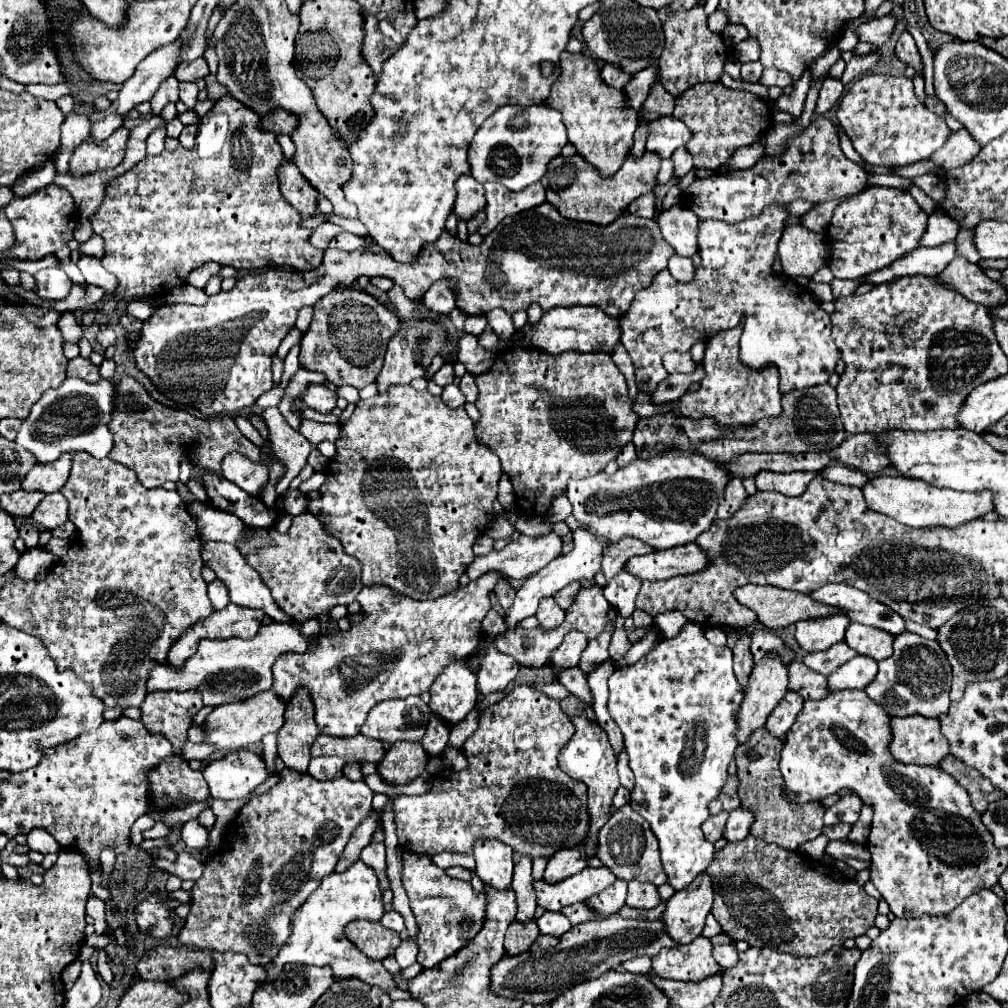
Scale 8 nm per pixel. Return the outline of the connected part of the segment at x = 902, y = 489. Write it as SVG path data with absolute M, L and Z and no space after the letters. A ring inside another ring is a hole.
M872 477L864 485L864 497L870 509L882 511L892 519L912 527L912 529L932 529L932 527L960 527L972 519L980 519L982 515L994 511L994 493L980 491L980 493L966 493L954 491L946 487L934 487L920 479L904 479L904 477Z

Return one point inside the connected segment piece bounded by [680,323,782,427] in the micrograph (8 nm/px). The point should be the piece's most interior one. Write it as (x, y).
(731, 392)

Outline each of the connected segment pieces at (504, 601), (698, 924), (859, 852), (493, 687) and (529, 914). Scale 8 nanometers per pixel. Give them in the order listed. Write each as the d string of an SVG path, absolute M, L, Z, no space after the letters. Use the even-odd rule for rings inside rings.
M504 579L504 581L500 581L498 583L498 587L496 587L496 591L494 591L496 595L498 595L498 601L500 601L500 605L504 607L504 609L508 609L508 607L512 607L512 603L514 603L514 595L516 595L516 591L508 585L508 581Z
M704 871L704 875L698 875L694 883L676 891L666 903L662 919L668 927L668 933L682 945L696 939L702 933L704 919L710 913L712 903L712 875Z
M830 841L826 845L826 855L834 859L842 859L856 871L868 869L870 867L870 855L864 845L854 845L854 843L844 843L844 841Z
M490 645L478 671L478 689L484 695L506 689L514 681L518 671L520 671L520 663L516 663L516 659L496 651L494 645Z
M516 855L516 871L512 879L512 889L516 893L516 921L518 923L528 923L534 921L534 911L536 911L536 891L532 887L532 859L526 855Z

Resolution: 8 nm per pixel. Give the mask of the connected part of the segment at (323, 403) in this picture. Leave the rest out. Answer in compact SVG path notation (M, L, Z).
M308 385L302 395L302 401L310 409L320 411L320 413L332 413L332 409L336 407L336 399L338 399L338 395L324 385Z

